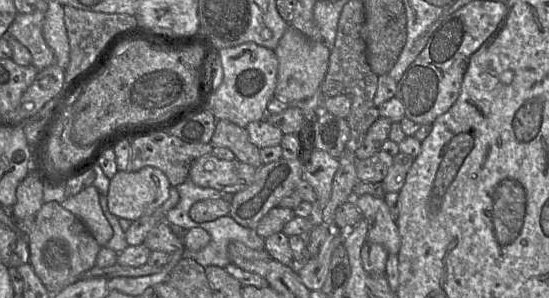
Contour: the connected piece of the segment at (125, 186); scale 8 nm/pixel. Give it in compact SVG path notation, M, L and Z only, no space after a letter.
M146 166L138 171L117 171L110 179L106 196L108 209L116 217L133 222L157 211L169 198L170 188L167 176L155 167Z

